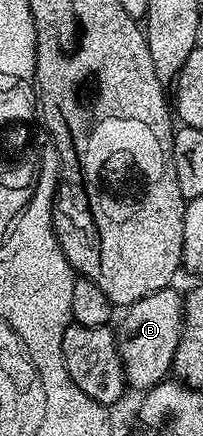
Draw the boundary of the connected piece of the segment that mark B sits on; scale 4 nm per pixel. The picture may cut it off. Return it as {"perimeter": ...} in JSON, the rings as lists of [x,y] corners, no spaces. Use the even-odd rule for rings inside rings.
{"perimeter":[[[170,286],[155,290],[155,294],[147,294],[147,298],[128,305],[121,325],[116,325],[117,349],[125,371],[125,383],[130,389],[151,389],[170,375],[182,330],[183,296],[175,289]]]}

